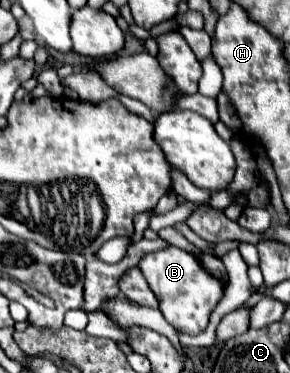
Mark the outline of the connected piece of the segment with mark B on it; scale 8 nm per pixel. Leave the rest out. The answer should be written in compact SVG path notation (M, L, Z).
M166 246L158 252L146 254L146 258L142 258L138 268L142 270L148 286L152 288L154 296L158 298L160 312L178 332L196 336L206 330L208 318L210 318L214 306L224 296L224 286L222 286L222 282L212 278L212 274L206 274L206 270L202 270L202 266L198 266L198 260L192 254L188 254L176 246Z

